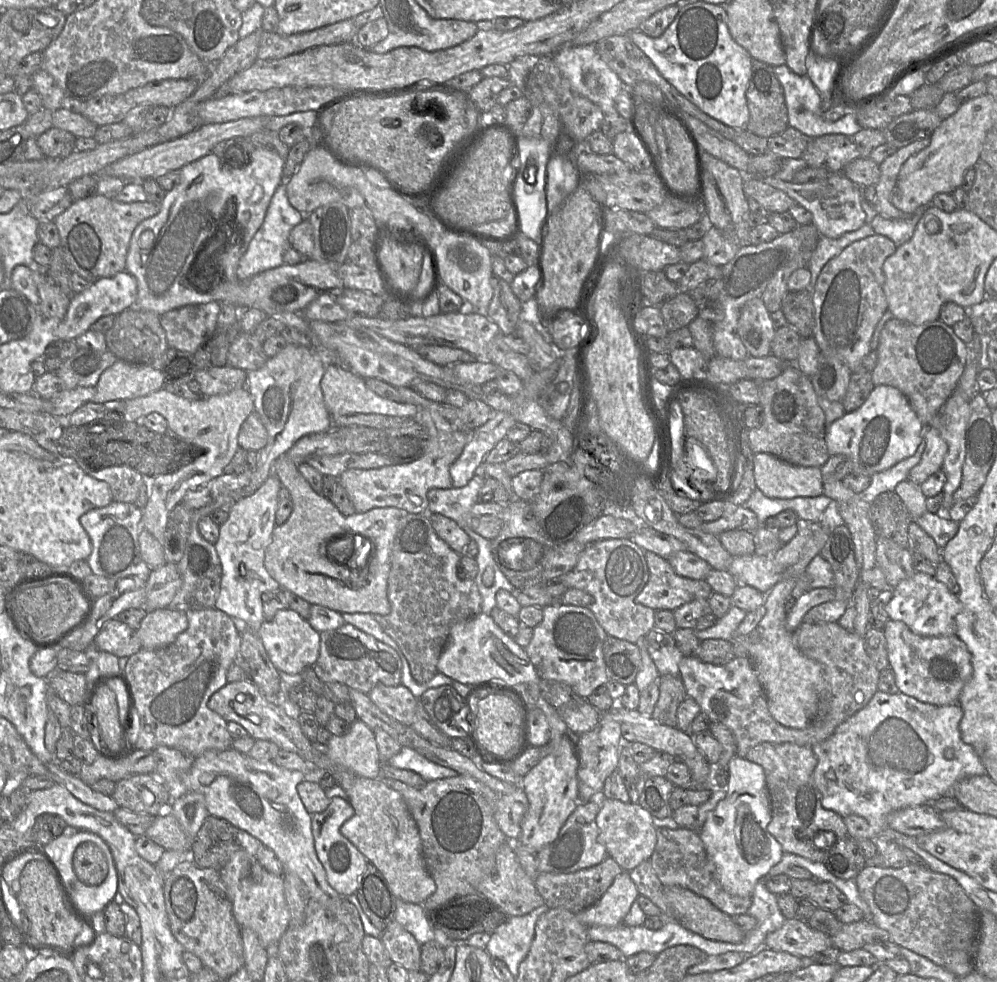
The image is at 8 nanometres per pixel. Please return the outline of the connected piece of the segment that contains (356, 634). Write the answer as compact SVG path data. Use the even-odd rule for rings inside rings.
M345 623L335 630L320 632L319 657L313 665L314 671L323 683L339 682L350 688L368 694L378 684L394 687L401 684L402 664L397 652L355 626Z

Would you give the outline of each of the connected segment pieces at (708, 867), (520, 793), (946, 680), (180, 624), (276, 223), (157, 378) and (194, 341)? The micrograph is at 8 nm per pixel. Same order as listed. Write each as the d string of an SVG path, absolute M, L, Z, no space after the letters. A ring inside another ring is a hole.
M659 828L656 845L649 859L652 870L663 887L681 887L709 900L716 908L731 917L746 914L751 906L751 897L741 897L726 892L721 886L716 866L707 855L699 832L678 828Z
M521 785L513 792L499 796L495 820L509 841L518 841L527 809L528 799Z
M888 620L883 628L889 668L900 693L934 705L958 704L962 689L972 674L971 655L956 636L916 635L902 622Z
M163 608L147 612L137 629L142 649L155 650L170 645L188 627L186 612Z
M282 182L272 196L264 220L248 244L247 250L239 260L236 276L245 280L262 271L276 268L283 264L283 254L291 247L289 234L304 220L305 215L289 203L286 194L286 182Z
M118 360L100 376L92 402L98 404L113 400L126 402L147 396L163 387L164 377L160 370Z
M211 301L172 309L160 316L168 347L194 354L217 328L221 303Z

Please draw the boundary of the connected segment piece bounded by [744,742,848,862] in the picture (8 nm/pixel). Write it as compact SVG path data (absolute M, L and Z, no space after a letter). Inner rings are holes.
M764 742L752 747L744 758L758 764L764 770L771 807L768 832L781 845L784 853L796 854L813 862L822 862L835 842L848 834L843 818L838 813L827 810L821 805L821 794L813 780L817 758L812 748L793 743Z

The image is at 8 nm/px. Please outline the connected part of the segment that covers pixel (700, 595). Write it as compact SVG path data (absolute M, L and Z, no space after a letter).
M645 552L648 580L634 603L657 610L674 611L693 600L707 600L713 593L705 580L693 580L676 574L667 559Z

